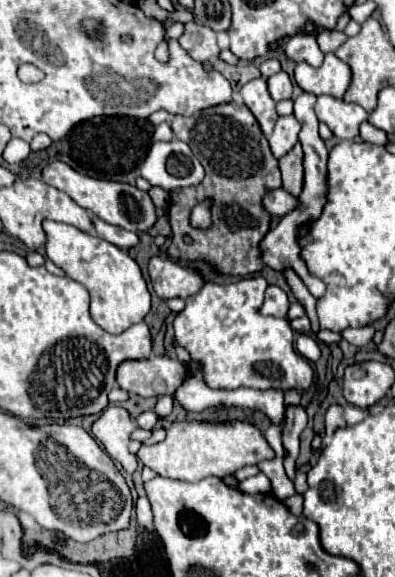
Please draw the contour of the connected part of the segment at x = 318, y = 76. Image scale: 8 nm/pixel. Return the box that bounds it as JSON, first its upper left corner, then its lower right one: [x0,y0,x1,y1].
[295,53,351,99]

